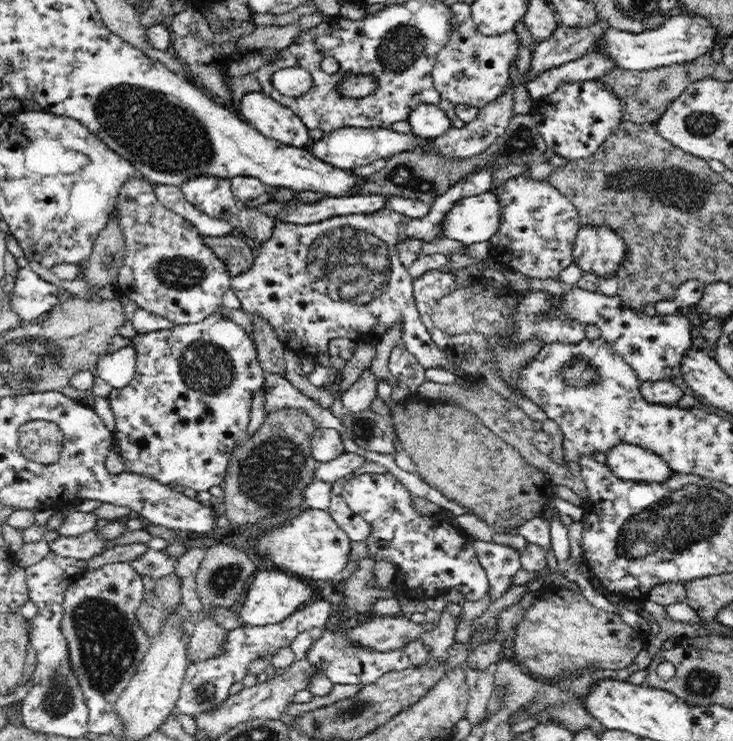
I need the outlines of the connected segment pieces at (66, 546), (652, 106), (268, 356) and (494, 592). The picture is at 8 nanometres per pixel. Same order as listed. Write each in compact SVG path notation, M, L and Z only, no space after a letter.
M92 529L77 536L59 536L49 544L56 555L86 561L106 552L109 542L102 539L99 530Z
M708 51L698 57L698 60L687 64L681 63L643 71L616 70L611 75L603 75L600 79L605 83L606 88L612 89L613 94L621 98L621 103L625 106L624 120L637 124L654 124L666 107L676 100L690 83L712 77L717 65L712 59L711 52Z
M251 317L253 324L253 343L257 350L260 366L272 374L285 374L285 347L276 337L274 329L266 322L266 318Z
M474 538L470 540L473 542L479 563L486 571L489 580L487 594L493 602L510 589L514 574L520 570L520 553L510 546L482 542Z

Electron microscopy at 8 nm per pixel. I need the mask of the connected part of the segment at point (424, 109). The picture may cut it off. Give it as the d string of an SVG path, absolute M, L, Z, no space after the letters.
M421 104L409 114L411 133L422 138L436 138L450 130L450 119L438 105Z

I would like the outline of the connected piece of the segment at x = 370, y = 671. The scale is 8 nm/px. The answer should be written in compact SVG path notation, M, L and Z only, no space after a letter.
M323 631L323 635L312 643L311 649L307 652L307 659L334 685L370 685L386 673L400 672L413 666L409 656L404 653L404 649L378 652L368 647L352 645L352 641L346 637L346 634L339 631Z

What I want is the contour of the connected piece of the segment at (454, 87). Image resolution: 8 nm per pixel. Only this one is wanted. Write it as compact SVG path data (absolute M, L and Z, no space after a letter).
M466 2L452 4L450 8L450 40L437 52L431 76L441 98L454 105L468 105L481 109L489 102L496 101L510 84L511 65L516 64L520 41L514 30L504 34L486 36L482 34L471 18L471 6Z

